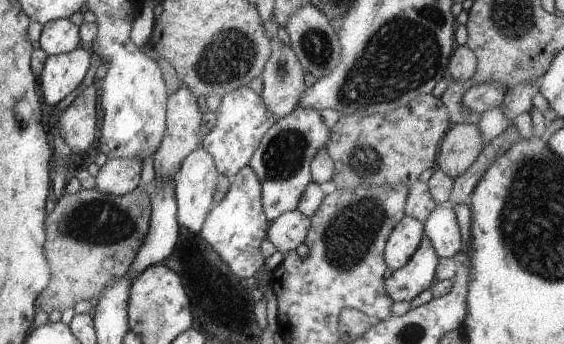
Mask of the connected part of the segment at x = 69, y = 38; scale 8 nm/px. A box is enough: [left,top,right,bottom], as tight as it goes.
[38,18,79,56]

